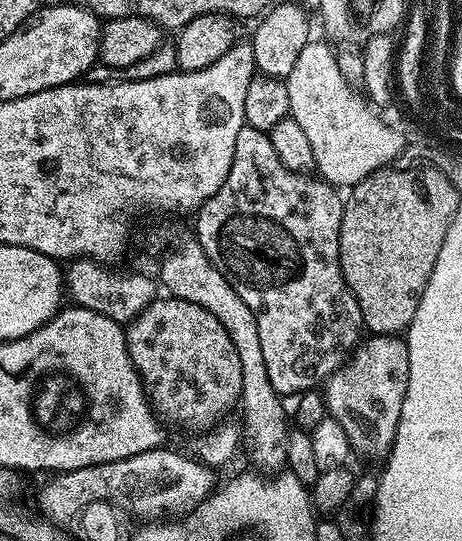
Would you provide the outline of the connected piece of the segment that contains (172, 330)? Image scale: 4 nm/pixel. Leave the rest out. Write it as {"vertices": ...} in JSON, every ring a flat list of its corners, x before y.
{"vertices":[[154,298,125,328,129,357,153,412,162,421,165,419,167,423,174,424,185,432,205,432,208,428,215,427,228,414,229,408,238,407,243,386,239,354,215,314,207,314,207,310,203,310,203,306,195,306,195,302,161,299]]}

